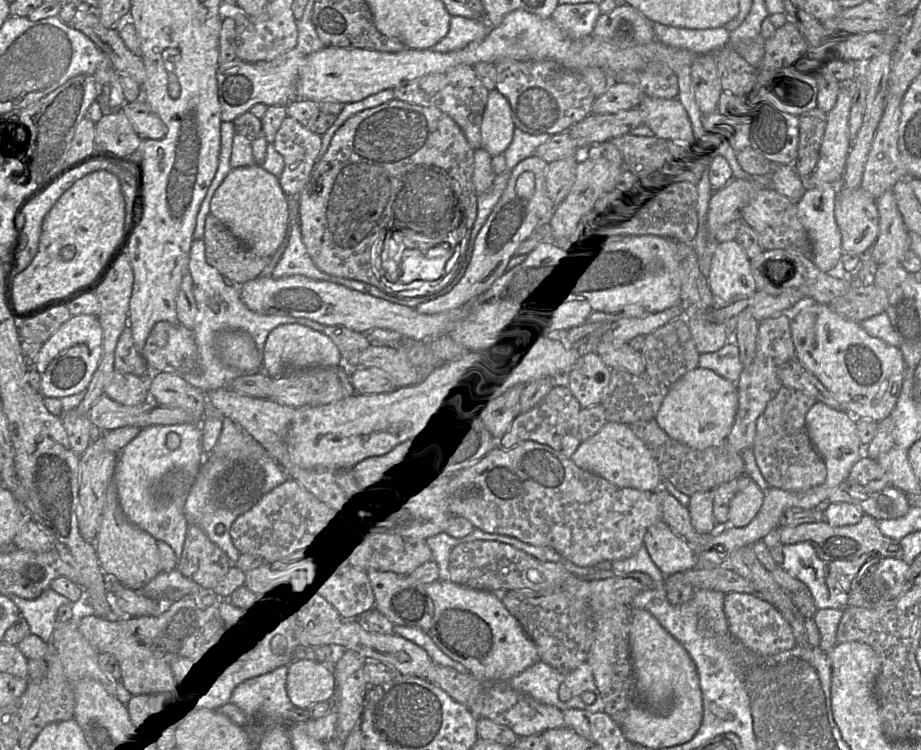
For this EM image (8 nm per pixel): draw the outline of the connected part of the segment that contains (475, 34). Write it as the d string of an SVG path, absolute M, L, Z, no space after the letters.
M453 16L447 35L431 49L440 53L460 50L473 42L484 39L491 28L495 27L484 20Z

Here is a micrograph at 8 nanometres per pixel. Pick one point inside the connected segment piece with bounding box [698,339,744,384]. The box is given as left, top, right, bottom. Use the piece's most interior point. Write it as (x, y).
(725, 362)

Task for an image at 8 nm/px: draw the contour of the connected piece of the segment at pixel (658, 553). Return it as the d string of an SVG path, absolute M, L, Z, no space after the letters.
M664 521L648 528L644 536L644 546L664 576L692 570L696 566L694 548Z

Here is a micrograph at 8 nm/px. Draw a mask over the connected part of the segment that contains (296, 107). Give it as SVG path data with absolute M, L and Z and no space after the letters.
M296 99L286 107L287 116L294 118L305 128L323 135L336 121L345 103Z

